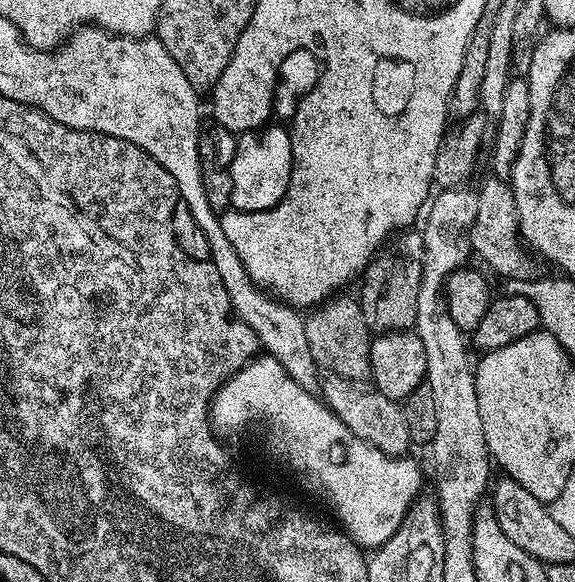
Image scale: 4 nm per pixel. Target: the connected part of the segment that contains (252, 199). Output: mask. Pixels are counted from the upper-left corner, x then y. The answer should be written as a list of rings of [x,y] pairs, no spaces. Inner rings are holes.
[[[266,126],[260,131],[249,131],[237,139],[232,160],[228,162],[231,172],[231,207],[240,211],[272,210],[280,203],[288,191],[293,170],[293,146],[291,133],[283,126]]]

